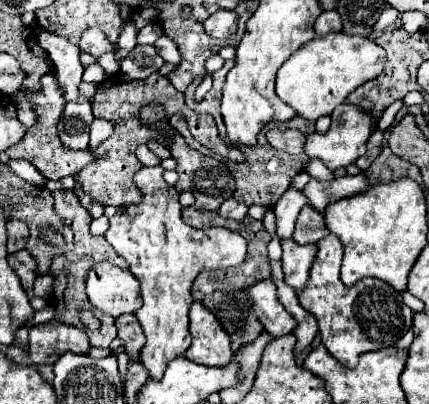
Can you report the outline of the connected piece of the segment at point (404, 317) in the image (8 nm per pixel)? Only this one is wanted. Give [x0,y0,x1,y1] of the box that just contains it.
[299,233,413,369]

